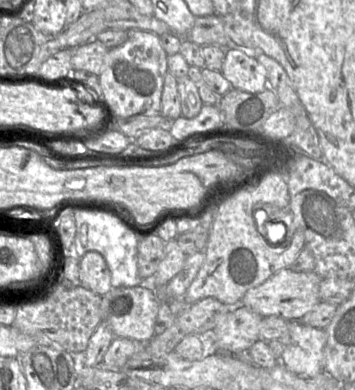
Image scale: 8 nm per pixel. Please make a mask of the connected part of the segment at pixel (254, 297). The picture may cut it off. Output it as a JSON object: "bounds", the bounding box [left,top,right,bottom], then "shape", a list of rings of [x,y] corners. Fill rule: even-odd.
{"bounds":[241,269,322,321],"shape":[[[282,269],[257,287],[246,292],[241,304],[261,317],[277,316],[287,321],[300,321],[319,302],[319,287],[322,278],[314,271],[296,272]]]}

